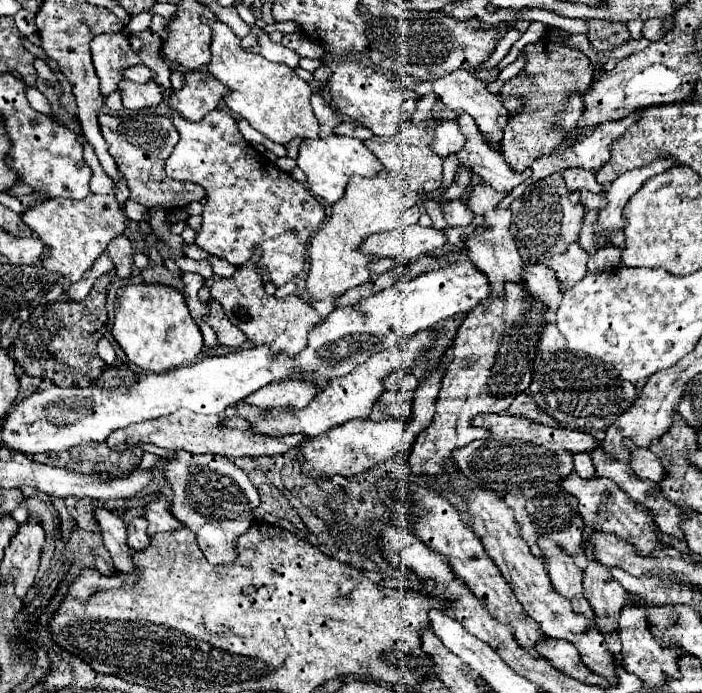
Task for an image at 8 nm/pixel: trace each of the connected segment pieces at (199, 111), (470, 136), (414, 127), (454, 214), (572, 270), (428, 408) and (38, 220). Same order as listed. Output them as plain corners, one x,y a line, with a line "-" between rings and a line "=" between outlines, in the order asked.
193,70
185,74
183,88
169,96
169,104
171,108
181,110
181,116
197,122
211,110
217,110
227,94
229,90
225,90
217,78
=
459,114
457,124
461,128
461,134
465,136
465,146
457,154
459,162
469,166
475,174
479,174
485,182
489,182
497,192
509,194
515,186
519,186
531,178
531,170
525,170
521,174
513,172
511,166
503,160
501,152
491,150
483,142
479,128
469,118
469,114
=
407,118
407,120
401,122
399,132
395,136
391,136
391,138
375,136
371,140
365,140
367,148
373,154
377,154
377,158
381,158
383,170
375,178
353,176
349,180
349,186
345,190
343,200
333,204
331,218
323,224
323,228
311,240
311,250
309,250
311,270
309,270
309,278
307,278
307,298
311,302
319,302
319,300
327,300
327,298
335,300
335,298
343,296
347,290
367,284
371,280
369,264
377,262
379,258
375,258
373,254
369,256
369,254
361,252
361,244
365,242
365,238
371,236
371,234
377,234
381,230
393,230
395,224
399,222
401,214
405,210
413,208
419,202
419,194
433,194
435,190
441,188
441,180
443,180
441,166
443,166
443,160
429,148
429,144
433,140
433,132
435,132
435,120
433,118
429,118
425,122
419,122
419,124
411,124
409,118
=
453,200
453,202
445,204
447,226
469,226
473,222
473,218
475,218
475,214
461,200
=
573,244
565,254
549,258
547,266
557,270
557,278
565,286
573,288
587,274
587,260
589,260
589,254
579,244
=
439,364
437,368
431,368
431,378
421,380
419,390
415,390
411,422
401,422
395,418
389,418
383,422
373,422
373,420
347,422
345,426
337,426
337,430
329,430
329,434
323,434
321,438
313,438
305,446
301,446
301,454
303,454
303,460
299,462
301,476
305,478
331,478
331,476
351,478
351,476
367,472
375,464
381,464
393,458
399,452
409,450
417,434
425,430
425,426
429,426
433,418
433,406
439,394
439,382
441,382
443,368
445,368
443,364
=
91,194
83,200
49,198
23,212
23,222
41,238
43,244
51,246
51,256
43,260
49,272
57,272
67,284
79,282
89,266
105,252
107,244
125,230
125,214
115,196

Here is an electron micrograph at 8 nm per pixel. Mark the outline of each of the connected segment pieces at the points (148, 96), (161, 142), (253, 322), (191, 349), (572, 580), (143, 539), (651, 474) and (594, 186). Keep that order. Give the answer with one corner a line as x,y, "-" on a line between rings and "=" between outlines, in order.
121,80
117,92
123,98
123,106
129,110
139,110
145,106
157,106
163,98
163,92
155,82
137,84
131,80
=
135,112
131,116
113,118
109,114
99,114
99,124
109,144
109,154
115,158
119,170
127,178
127,186
131,192
129,200
143,204
145,208
163,208
165,212
171,212
205,198
203,188
189,182
175,182
165,174
165,160
169,158
179,140
179,134
169,116
=
255,250
253,262
249,266
239,266
231,278
215,280
215,284
211,286
211,296
221,302
225,316
247,336
251,344
269,346
273,352
285,352
289,356
299,354
307,346
309,330
321,324
321,316
307,300
299,296
287,296
281,300
267,296
261,276
257,274
257,254
261,252
=
163,284
119,288
111,332
129,362
145,372
167,372
187,362
195,362
203,348
203,334
191,318
183,294
=
539,542
547,564
549,564
549,578
555,586
555,590
565,596
570,602
575,598
583,596
583,574
581,568
575,566
573,558
569,558
563,550
557,550
553,542
=
133,518
127,524
127,534
129,534
129,548
131,550
143,550
151,544
151,538
147,534
147,520
145,518
=
629,446
633,450
633,472
639,476
639,478
645,478
645,480
651,480
655,484
659,484
663,478
667,478
667,470
663,468
661,460
651,454
651,450
637,450
635,446
=
567,168
563,174
569,190
589,190
593,194
601,194
603,186
595,180
595,172
583,168

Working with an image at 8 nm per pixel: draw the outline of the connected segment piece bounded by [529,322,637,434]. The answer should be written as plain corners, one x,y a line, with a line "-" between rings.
553,322
541,324
529,390
537,408
541,408
555,422
593,434
605,432
637,400
637,388
623,380
617,370
613,370
613,366
605,366
605,362
597,358
589,358
579,352
573,354
567,350
565,338

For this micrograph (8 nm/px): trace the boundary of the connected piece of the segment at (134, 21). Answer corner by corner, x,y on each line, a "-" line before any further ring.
141,12
132,16
129,23
125,27
125,31
130,34
142,32
149,28
152,14
149,12

